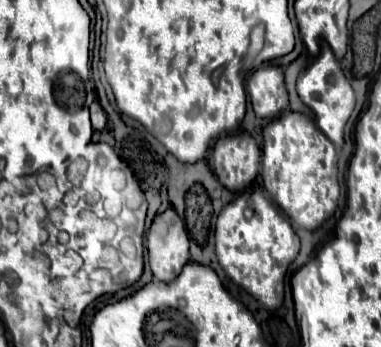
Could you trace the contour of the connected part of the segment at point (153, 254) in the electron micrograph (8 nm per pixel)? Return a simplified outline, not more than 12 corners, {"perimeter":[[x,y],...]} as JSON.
{"perimeter":[[173,206],[153,218],[147,252],[153,276],[179,276],[189,232]]}

